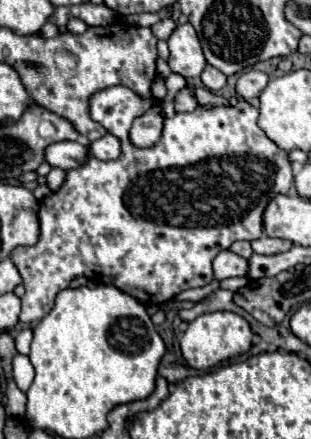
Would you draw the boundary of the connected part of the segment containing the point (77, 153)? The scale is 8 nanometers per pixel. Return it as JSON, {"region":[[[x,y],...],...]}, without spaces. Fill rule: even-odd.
{"region":[[[55,142],[47,148],[45,160],[63,170],[79,168],[89,160],[89,146],[83,142]]]}

